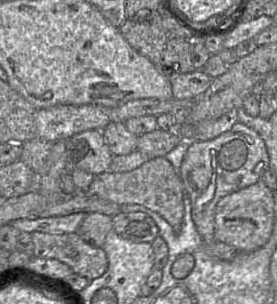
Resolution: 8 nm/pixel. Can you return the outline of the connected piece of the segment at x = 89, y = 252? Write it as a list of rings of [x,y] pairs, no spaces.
[[[31,233],[33,257],[53,258],[68,265],[73,273],[92,281],[108,268],[107,255],[102,247],[94,247],[79,234]]]

